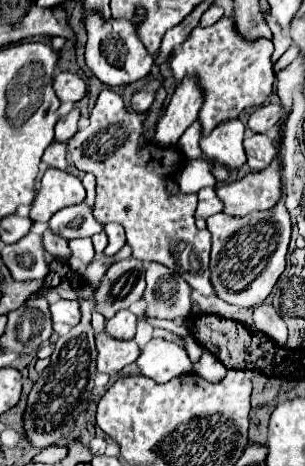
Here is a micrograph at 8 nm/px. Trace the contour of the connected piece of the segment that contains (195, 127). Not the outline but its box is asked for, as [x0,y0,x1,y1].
[177,122,201,160]

